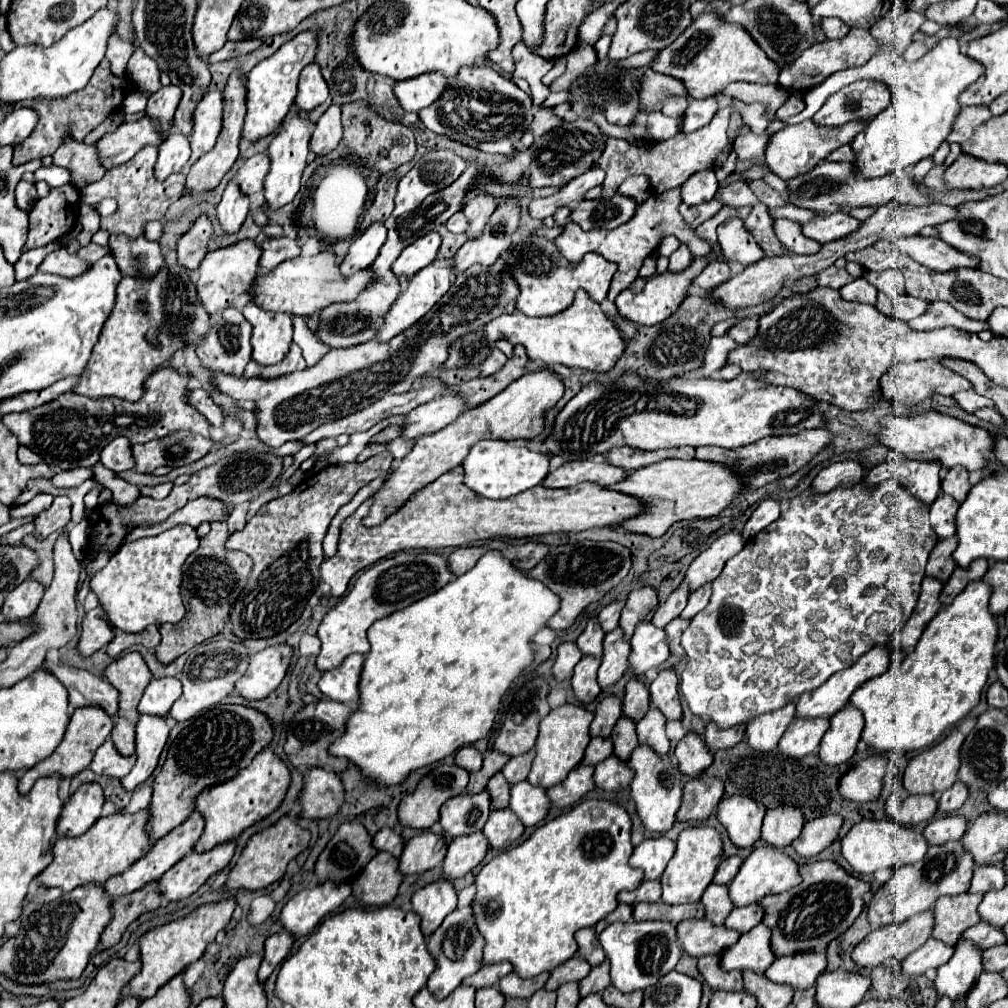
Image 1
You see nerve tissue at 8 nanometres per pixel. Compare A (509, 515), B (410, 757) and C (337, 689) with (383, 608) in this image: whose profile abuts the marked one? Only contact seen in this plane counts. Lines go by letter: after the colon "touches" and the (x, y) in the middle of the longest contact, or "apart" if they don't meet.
A: touches (377, 560)
B: touches (399, 610)
C: touches (342, 660)

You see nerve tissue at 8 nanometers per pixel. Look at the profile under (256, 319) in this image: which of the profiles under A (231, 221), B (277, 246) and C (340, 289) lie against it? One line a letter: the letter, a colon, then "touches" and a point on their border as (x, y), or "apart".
A: apart
B: apart
C: touches (269, 310)

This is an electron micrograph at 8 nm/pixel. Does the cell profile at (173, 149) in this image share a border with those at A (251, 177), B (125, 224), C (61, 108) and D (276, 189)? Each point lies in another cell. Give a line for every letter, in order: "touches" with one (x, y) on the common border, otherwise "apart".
A: apart
B: touches (167, 176)
C: apart
D: apart

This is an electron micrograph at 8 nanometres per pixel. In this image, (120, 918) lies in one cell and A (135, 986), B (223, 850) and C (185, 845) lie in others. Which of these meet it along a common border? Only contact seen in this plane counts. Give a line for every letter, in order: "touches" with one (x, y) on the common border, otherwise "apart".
A: apart
B: touches (159, 892)
C: touches (135, 890)

